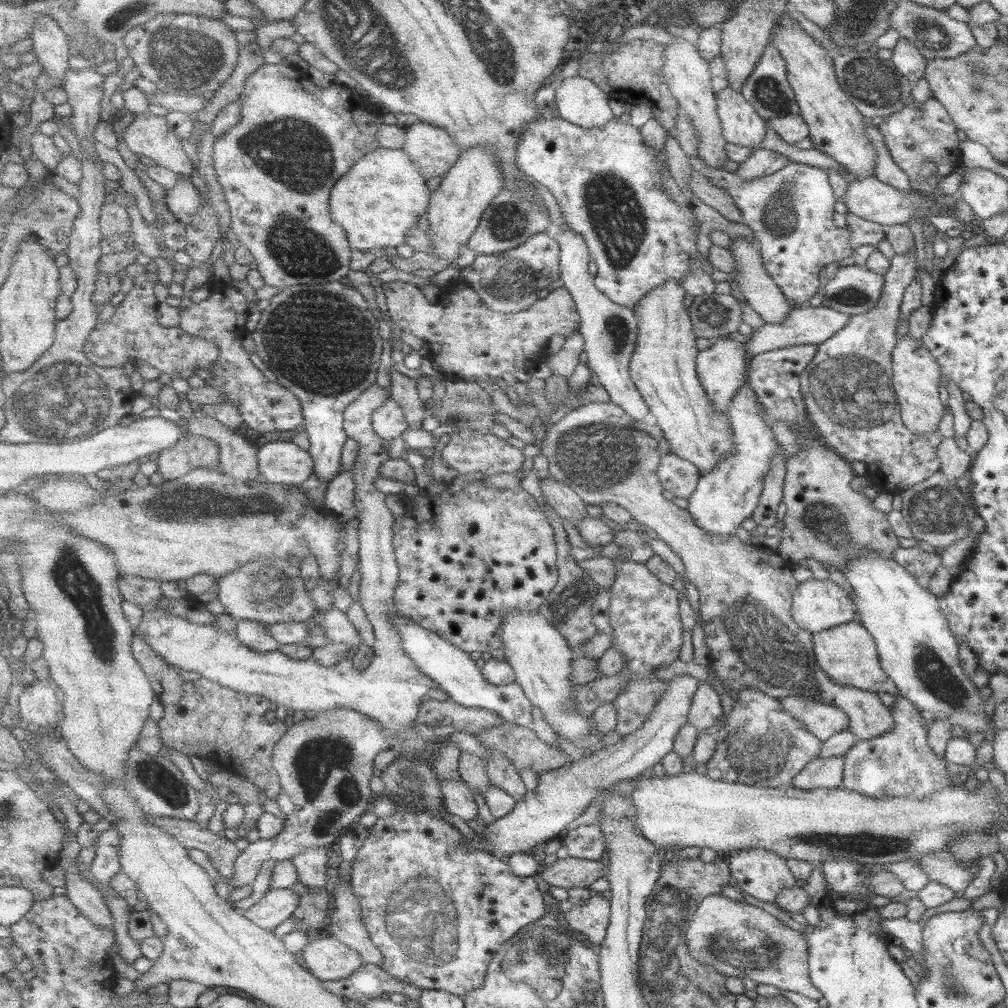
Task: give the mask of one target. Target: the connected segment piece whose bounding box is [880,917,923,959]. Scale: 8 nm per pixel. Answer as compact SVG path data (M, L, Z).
M905 917L881 919L880 928L890 939L896 938L901 943L900 947L911 951L915 958L923 956L922 926L911 922Z

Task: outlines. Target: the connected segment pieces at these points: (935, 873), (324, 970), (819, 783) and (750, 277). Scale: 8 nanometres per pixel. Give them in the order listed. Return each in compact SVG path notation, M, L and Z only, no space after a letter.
M947 850L929 851L920 857L913 857L912 860L927 874L929 881L946 886L955 892L963 891L975 878L974 872L970 872L970 868L959 866Z
M321 934L313 937L307 948L303 950L302 957L314 976L323 981L347 979L365 964L357 950L343 944L342 941L339 941L339 938L325 937Z
M844 755L811 759L792 778L790 786L800 789L840 788Z
M733 237L730 253L735 260L735 270L728 280L734 280L746 303L760 316L765 324L779 324L790 311L786 298L779 287L771 280L761 264L757 247L752 247L745 237Z

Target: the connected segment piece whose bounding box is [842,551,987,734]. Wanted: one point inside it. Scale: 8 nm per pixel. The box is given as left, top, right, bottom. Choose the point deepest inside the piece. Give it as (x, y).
(915, 648)

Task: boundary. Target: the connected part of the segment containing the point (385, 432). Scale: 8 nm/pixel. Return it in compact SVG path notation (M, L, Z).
M392 397L373 413L375 432L385 440L393 441L410 428L403 407Z

